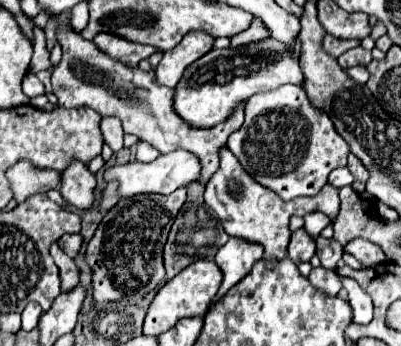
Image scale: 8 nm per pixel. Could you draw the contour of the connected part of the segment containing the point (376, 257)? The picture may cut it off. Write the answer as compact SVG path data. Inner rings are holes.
M355 238L345 246L345 252L353 254L363 266L377 266L381 262L385 262L385 254L381 252L381 248L369 240L363 238Z

